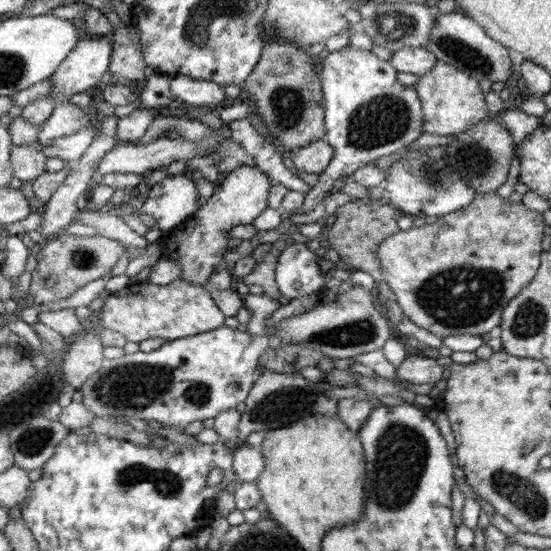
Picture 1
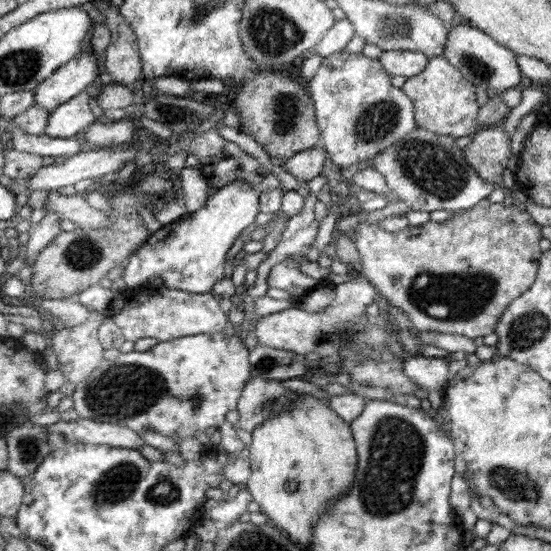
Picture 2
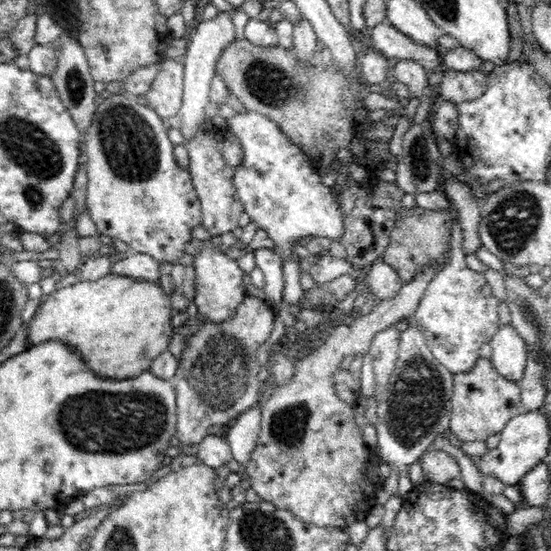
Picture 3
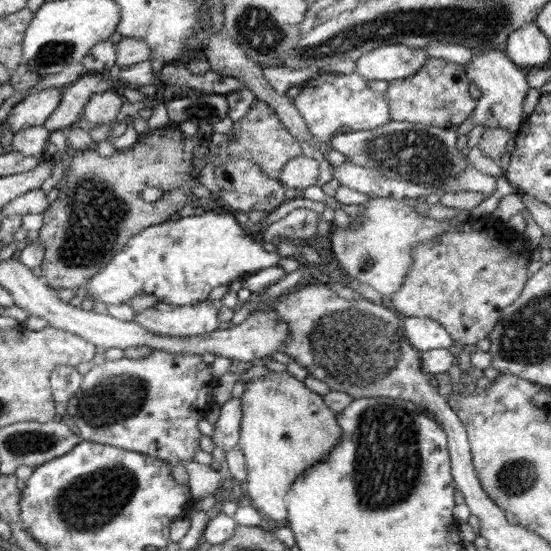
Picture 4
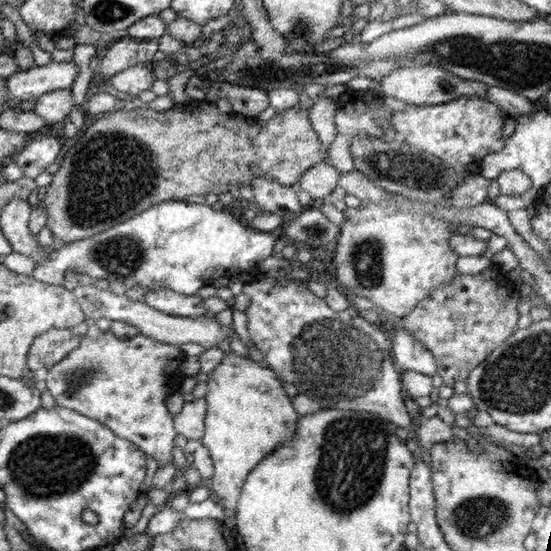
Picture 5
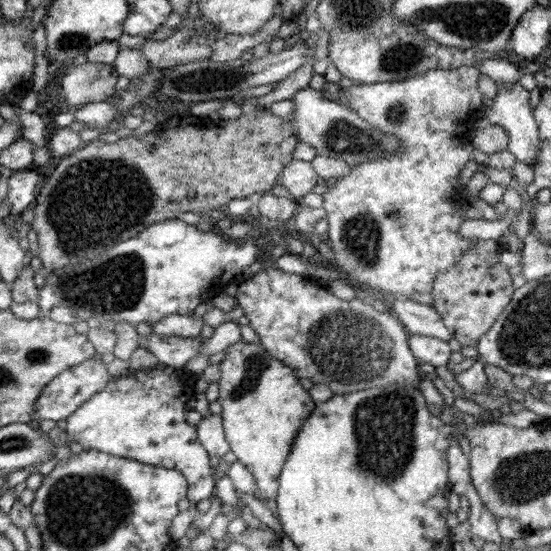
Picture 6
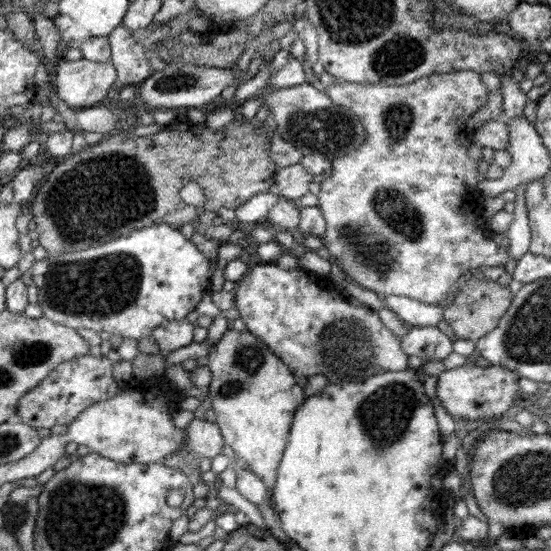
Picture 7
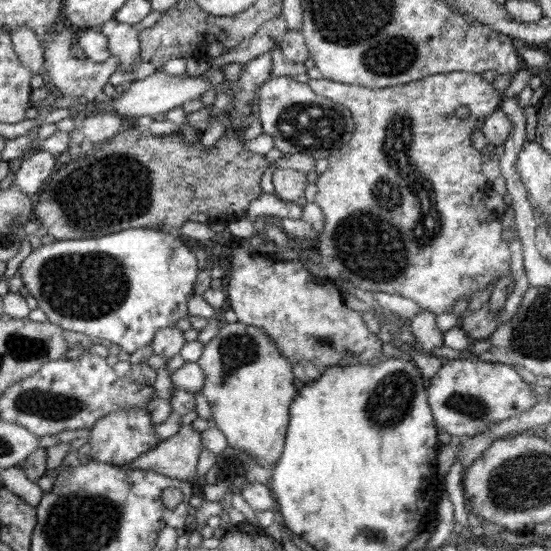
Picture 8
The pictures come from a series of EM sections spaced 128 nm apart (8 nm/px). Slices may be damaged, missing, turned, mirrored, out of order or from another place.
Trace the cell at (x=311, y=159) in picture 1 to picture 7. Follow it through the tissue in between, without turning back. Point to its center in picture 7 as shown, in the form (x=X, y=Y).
(x=294, y=182)

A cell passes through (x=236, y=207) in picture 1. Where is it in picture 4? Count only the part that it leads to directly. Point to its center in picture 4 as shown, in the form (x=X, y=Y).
(x=180, y=262)

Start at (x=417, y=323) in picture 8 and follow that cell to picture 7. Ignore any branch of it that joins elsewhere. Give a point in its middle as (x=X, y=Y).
(x=429, y=344)

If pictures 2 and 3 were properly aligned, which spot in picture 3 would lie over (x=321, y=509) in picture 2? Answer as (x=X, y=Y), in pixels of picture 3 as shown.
(x=55, y=364)

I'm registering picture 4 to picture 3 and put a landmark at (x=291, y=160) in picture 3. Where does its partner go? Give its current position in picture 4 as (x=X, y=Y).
(x=165, y=239)

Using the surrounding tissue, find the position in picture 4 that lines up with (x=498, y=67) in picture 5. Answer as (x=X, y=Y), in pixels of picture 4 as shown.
(x=456, y=30)

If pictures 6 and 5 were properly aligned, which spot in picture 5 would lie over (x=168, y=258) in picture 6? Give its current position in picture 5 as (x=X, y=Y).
(x=173, y=239)

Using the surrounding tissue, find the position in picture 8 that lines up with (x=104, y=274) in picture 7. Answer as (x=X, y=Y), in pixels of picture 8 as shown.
(x=104, y=274)

